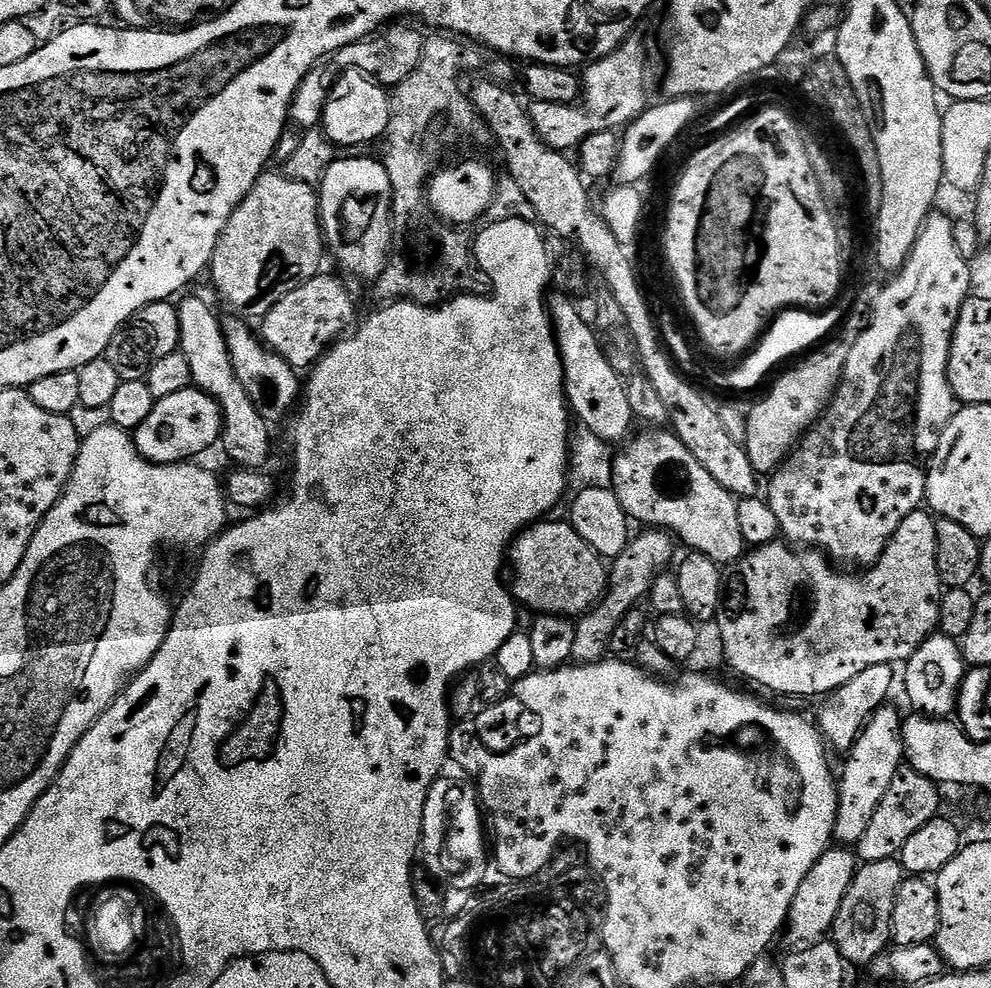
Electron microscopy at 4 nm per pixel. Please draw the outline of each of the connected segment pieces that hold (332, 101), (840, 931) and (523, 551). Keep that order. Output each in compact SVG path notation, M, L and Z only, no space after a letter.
M345 69L335 86L329 91L329 100L324 105L322 129L327 138L337 147L360 146L381 139L392 120L391 95L387 89L365 76L359 69Z
M899 859L886 862L861 863L856 870L856 877L842 898L838 918L832 923L831 939L838 946L849 965L871 965L884 955L892 939L892 915L894 898L900 889L900 883L906 879L906 873Z
M539 521L525 528L512 543L510 549L510 562L514 564L514 584L510 586L513 599L519 605L530 606L534 612L556 614L569 618L579 618L585 612L600 602L608 588L608 573L606 561L599 556L571 526L571 523Z

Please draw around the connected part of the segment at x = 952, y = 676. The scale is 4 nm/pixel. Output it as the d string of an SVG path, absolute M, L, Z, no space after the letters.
M943 634L927 636L903 668L904 692L917 713L927 717L948 718L956 712L956 699L960 697L960 684L966 671L964 656L960 653L957 641Z

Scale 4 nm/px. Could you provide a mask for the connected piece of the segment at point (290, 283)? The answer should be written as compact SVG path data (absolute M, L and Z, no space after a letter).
M265 174L226 222L212 255L210 273L212 272L212 280L216 283L221 298L236 310L237 317L262 318L275 304L282 302L290 290L298 290L298 286L318 275L324 252L326 253L326 239L317 189L311 184L292 181L283 174Z

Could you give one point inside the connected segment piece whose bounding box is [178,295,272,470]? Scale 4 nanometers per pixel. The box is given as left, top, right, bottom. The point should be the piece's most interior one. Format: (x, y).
(246, 439)

